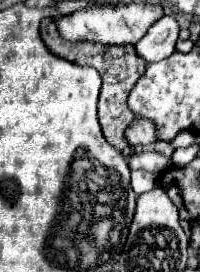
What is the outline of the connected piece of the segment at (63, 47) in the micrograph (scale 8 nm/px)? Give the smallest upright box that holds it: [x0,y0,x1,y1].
[41,18,147,150]

